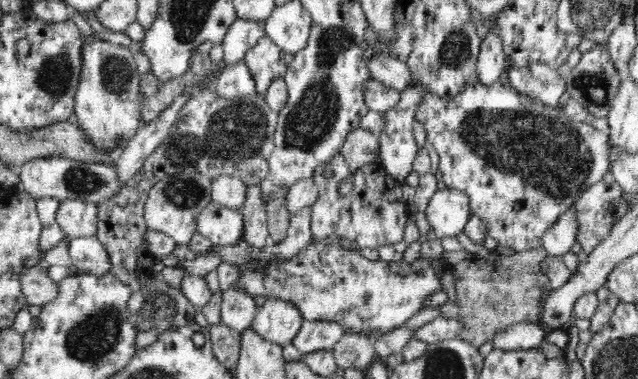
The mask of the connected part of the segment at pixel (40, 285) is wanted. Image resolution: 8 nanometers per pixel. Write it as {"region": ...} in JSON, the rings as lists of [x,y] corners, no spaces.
{"region":[[[39,266],[25,271],[21,279],[28,305],[47,305],[59,297],[59,282],[53,281],[47,269]]]}

